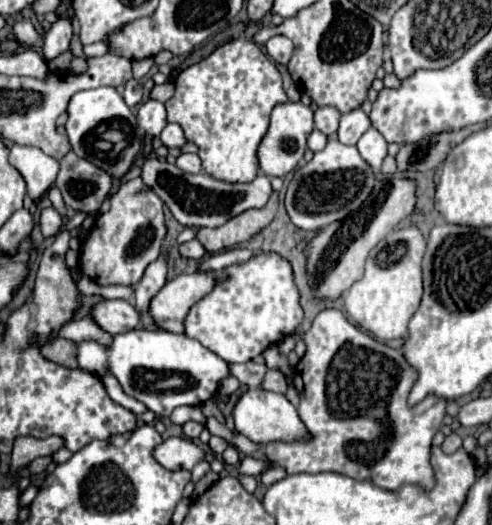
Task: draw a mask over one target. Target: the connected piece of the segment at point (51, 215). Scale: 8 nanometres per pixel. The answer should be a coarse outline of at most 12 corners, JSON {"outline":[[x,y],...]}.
{"outline":[[54,207],[40,215],[40,229],[46,239],[52,239],[62,229],[62,217]]}

